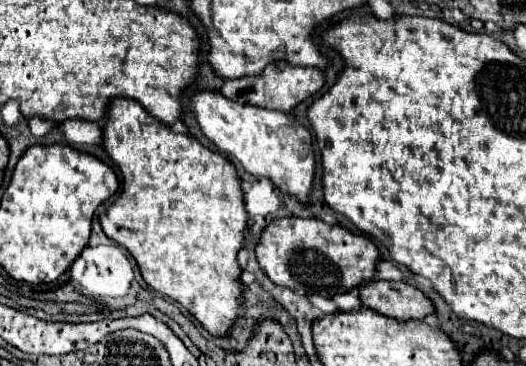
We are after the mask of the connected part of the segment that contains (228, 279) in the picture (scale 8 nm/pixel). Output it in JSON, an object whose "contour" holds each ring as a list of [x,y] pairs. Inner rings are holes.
{"contour":[[[115,98],[111,102],[109,112],[107,112],[107,124],[103,126],[103,146],[105,146],[107,154],[111,156],[111,160],[119,166],[119,170],[123,174],[123,190],[121,190],[121,194],[117,196],[117,200],[99,218],[101,220],[101,226],[103,226],[103,232],[111,240],[115,240],[117,244],[125,246],[131,252],[131,256],[137,260],[137,266],[141,270],[143,280],[153,290],[157,290],[157,292],[173,298],[183,308],[187,308],[211,336],[227,336],[229,330],[231,330],[231,326],[235,324],[235,320],[243,316],[243,310],[241,310],[243,284],[239,280],[241,266],[237,262],[237,252],[243,248],[243,244],[241,244],[243,242],[243,232],[245,232],[247,220],[249,220],[249,214],[247,214],[245,202],[243,202],[243,190],[241,190],[241,180],[237,176],[237,168],[227,158],[223,158],[221,154],[217,154],[217,152],[209,150],[207,146],[199,144],[193,136],[173,134],[167,124],[163,124],[161,120],[155,120],[155,116],[151,116],[137,100],[129,100],[129,98]]]}

